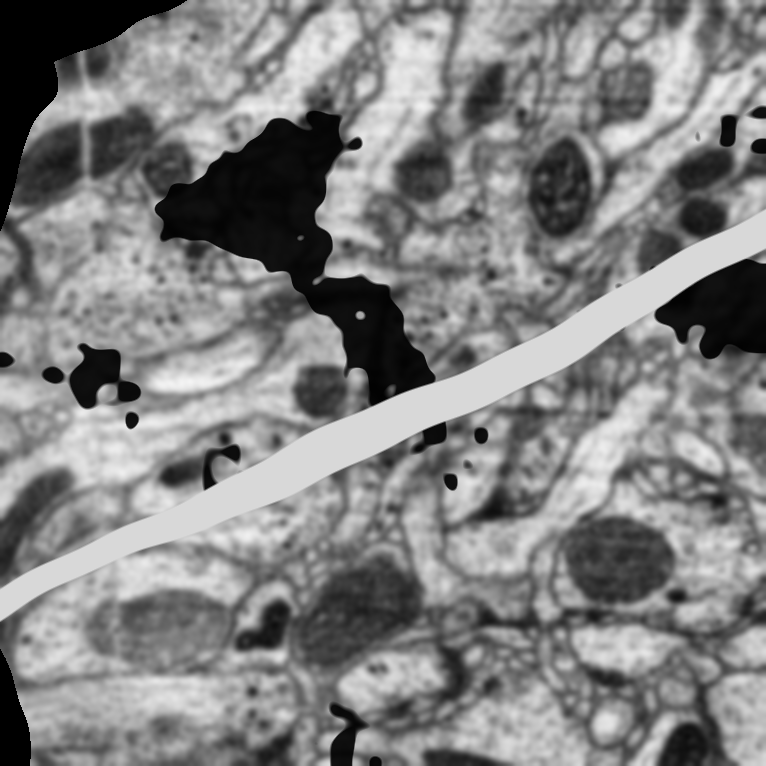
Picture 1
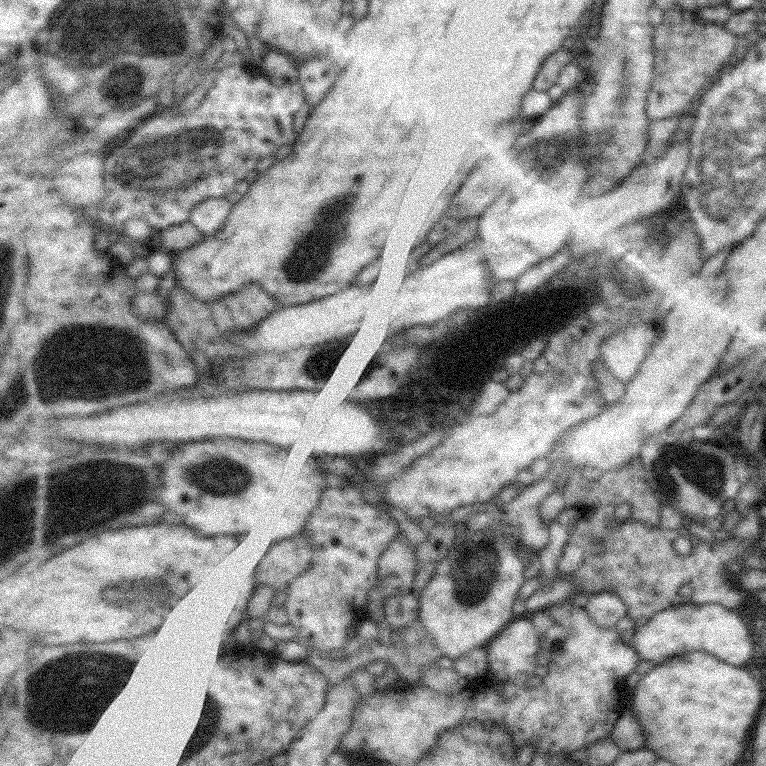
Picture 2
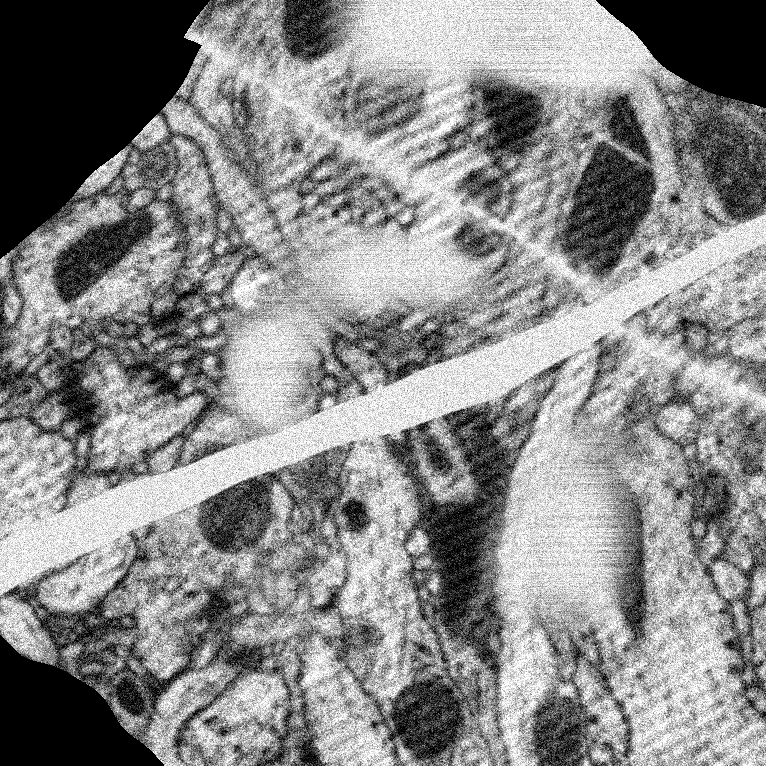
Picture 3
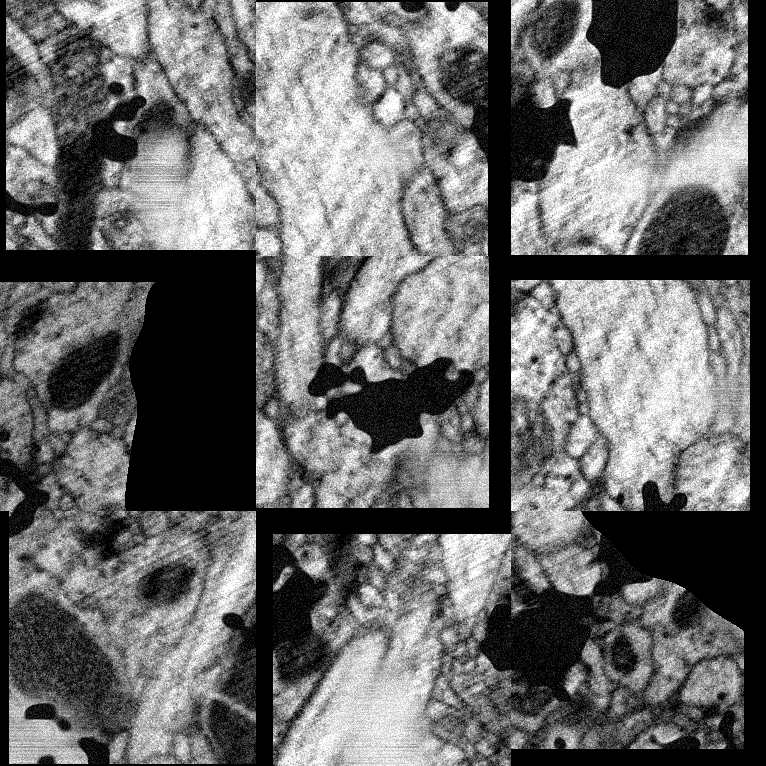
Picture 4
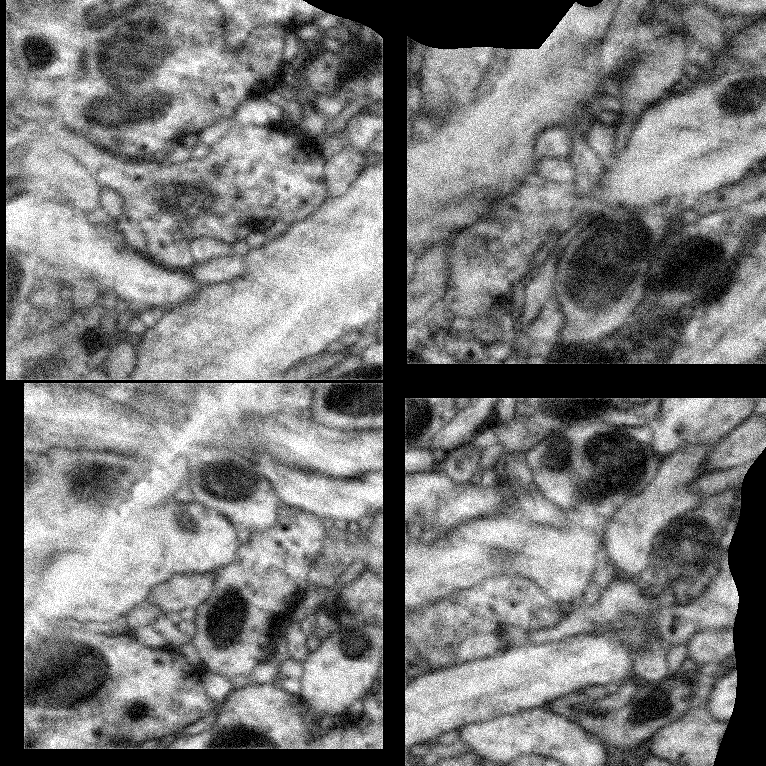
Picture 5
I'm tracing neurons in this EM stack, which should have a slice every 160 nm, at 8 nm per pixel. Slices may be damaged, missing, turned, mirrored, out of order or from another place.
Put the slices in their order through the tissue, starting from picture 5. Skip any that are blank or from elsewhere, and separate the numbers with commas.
5, 4, 2, 3, 1

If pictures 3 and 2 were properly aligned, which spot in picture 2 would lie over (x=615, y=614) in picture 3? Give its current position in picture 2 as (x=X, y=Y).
(x=404, y=168)

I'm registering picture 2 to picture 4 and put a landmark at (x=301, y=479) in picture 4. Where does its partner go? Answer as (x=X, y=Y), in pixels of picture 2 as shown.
(x=472, y=680)

